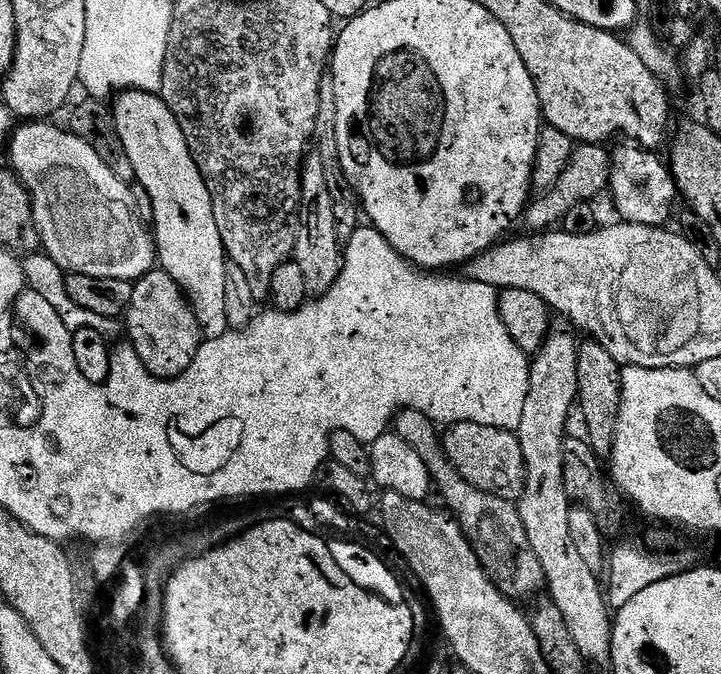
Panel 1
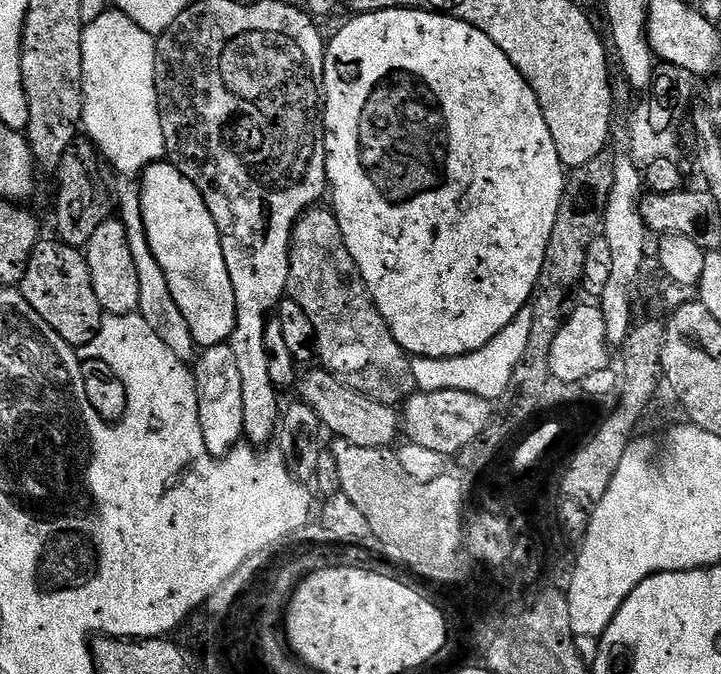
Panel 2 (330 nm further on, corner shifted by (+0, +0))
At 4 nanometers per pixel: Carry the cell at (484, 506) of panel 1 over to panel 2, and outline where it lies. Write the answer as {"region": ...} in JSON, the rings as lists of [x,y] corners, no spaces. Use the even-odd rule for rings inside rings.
{"region":[[[331,207],[309,208],[296,221],[291,253],[288,292],[291,299],[306,310],[310,322],[314,322],[319,363],[363,396],[383,404],[403,405],[418,388],[413,361],[376,309],[354,258],[350,258],[350,250],[346,250],[342,230]]]}

